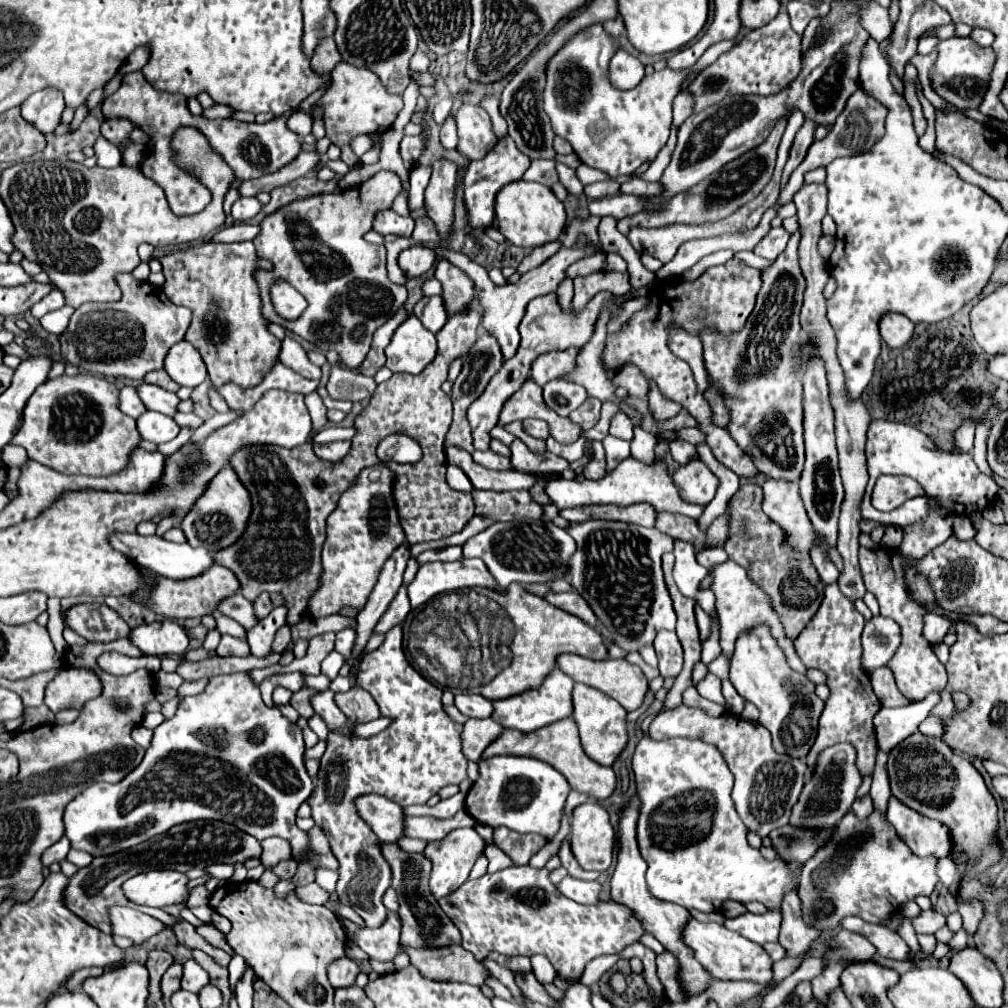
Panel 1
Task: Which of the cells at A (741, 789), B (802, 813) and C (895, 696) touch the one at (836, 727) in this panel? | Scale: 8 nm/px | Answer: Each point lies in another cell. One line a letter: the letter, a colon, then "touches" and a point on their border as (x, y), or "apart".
A: touches (806, 767)
B: touches (837, 743)
C: touches (873, 690)

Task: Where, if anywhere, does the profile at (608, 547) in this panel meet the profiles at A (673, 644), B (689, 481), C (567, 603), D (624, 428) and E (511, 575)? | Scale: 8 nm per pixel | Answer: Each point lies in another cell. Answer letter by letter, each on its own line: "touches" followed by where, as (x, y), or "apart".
A: touches (660, 630)
B: apart
C: touches (587, 604)
D: apart
E: touches (574, 552)

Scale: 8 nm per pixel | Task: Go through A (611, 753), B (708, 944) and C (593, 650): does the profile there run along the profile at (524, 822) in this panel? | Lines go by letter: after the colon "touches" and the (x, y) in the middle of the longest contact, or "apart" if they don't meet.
A: apart
B: apart
C: apart

